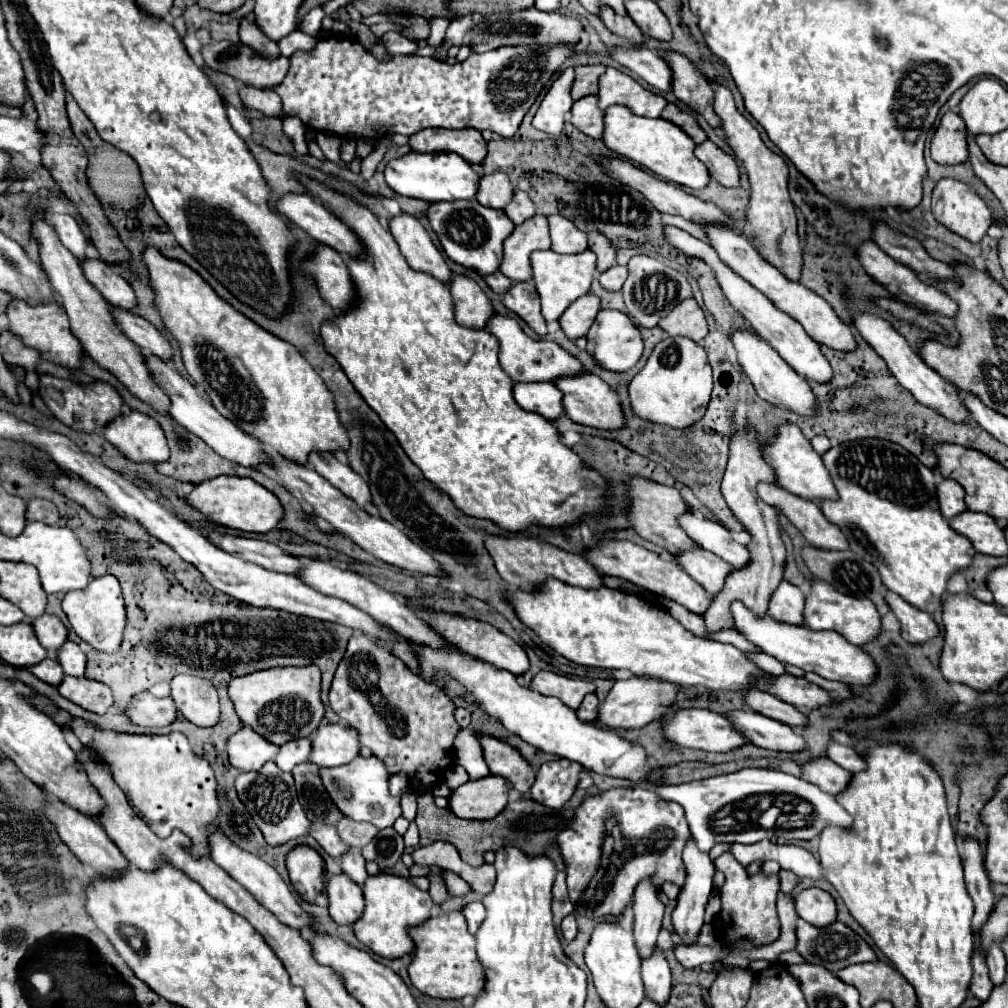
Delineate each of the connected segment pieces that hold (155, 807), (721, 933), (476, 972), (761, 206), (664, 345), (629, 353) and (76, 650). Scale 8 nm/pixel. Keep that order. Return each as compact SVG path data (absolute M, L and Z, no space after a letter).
M56 711L50 719L60 727L70 727L82 745L100 753L118 787L128 797L132 809L160 837L174 829L186 833L192 841L190 853L204 857L210 853L208 837L220 829L220 805L216 797L216 777L204 757L198 757L182 733L170 735L132 735L110 729L98 729L94 723Z
M728 851L716 859L716 869L726 875L726 881L720 889L722 909L714 919L714 935L722 945L730 945L738 939L748 939L750 943L768 945L780 937L780 921L776 913L776 895L780 889L780 879L774 873L750 875L744 865L740 865Z
M460 911L432 915L426 921L408 927L408 933L414 941L414 955L408 965L408 975L418 991L436 999L462 999L466 995L478 997L478 993L482 993L484 971L476 957L474 937L468 933L466 919Z
M716 81L710 83L714 85L714 111L722 121L722 129L726 133L734 157L744 165L750 181L750 205L744 231L750 243L758 249L760 255L764 255L768 263L778 267L790 281L798 281L802 273L802 247L796 233L794 205L788 195L788 167L780 155L772 153L762 143L756 127L748 119L744 119L742 113L738 113L730 89L722 87Z
M666 337L654 347L644 369L632 379L628 391L634 413L642 419L674 429L694 425L694 421L704 415L696 411L708 405L712 393L712 369L704 347L686 337Z
M602 309L598 313L594 325L590 327L586 339L588 339L586 349L588 349L590 357L596 359L604 369L610 369L610 371L628 371L642 357L642 337L640 337L640 331L630 321L630 317L626 313L620 313L620 311Z
M66 641L60 651L58 651L58 663L62 665L66 675L72 677L84 677L84 669L86 669L86 655L80 651L80 647L72 641Z

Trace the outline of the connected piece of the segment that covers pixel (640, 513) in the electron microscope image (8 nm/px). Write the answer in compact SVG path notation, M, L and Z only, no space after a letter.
M636 477L632 479L632 513L630 513L630 521L632 521L632 527L636 529L636 533L662 547L666 553L670 555L678 555L682 551L690 551L690 549L696 549L698 545L686 535L686 531L682 531L682 527L678 525L678 517L688 513L688 503L682 499L682 495L674 489L674 487L666 487L666 485L658 485L658 483L652 483L648 479L642 479L642 477Z

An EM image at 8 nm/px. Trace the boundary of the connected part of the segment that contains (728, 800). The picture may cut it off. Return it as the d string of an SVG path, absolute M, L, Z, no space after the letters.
M740 769L736 773L710 777L702 781L692 781L686 785L658 785L654 789L662 799L676 801L684 807L690 831L700 851L710 851L716 843L758 843L762 839L786 839L786 841L812 841L828 825L840 829L852 829L852 817L846 815L844 807L820 787L806 783L794 775L776 769Z

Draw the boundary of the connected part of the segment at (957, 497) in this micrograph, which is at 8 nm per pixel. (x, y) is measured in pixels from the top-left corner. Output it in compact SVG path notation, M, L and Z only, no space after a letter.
M944 479L944 481L936 487L936 495L938 495L940 513L942 513L946 519L952 519L954 515L966 511L964 489L962 489L956 481Z

